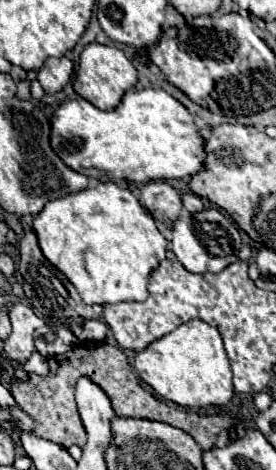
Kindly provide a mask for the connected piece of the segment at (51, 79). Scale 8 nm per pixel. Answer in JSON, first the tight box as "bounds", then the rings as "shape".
{"bounds":[37,58,73,94],"shape":[[[47,58],[43,68],[37,72],[37,80],[41,82],[45,94],[61,92],[73,74],[73,62],[69,58]]]}

